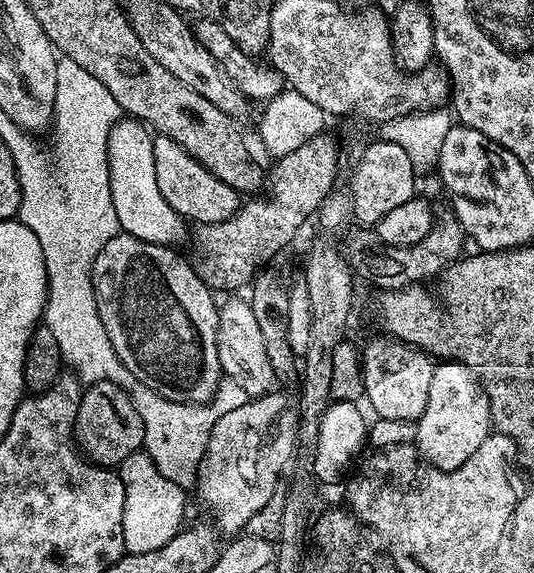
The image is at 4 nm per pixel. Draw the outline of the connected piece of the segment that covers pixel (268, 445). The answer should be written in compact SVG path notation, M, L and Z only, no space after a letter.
M279 394L260 395L250 401L243 401L247 403L233 408L232 411L224 410L211 430L209 445L199 466L197 488L199 487L199 495L203 498L204 505L211 510L210 518L214 526L224 536L238 536L246 528L249 517L253 517L253 513L257 513L257 509L264 507L265 501L269 501L269 497L273 497L273 493L280 490L279 474L286 469L287 462L295 451L300 416L292 400L290 403L285 396Z

